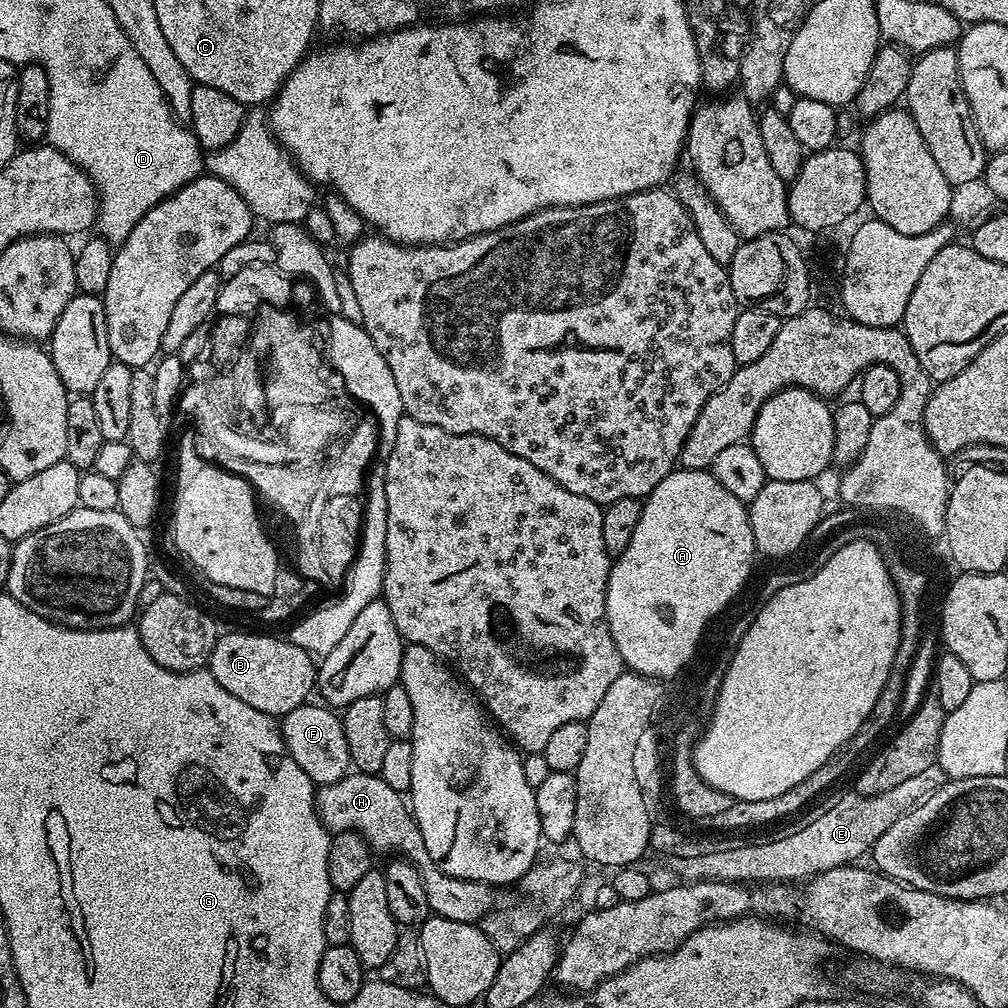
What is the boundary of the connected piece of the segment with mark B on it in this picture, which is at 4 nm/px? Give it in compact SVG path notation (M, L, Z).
M228 632L217 635L216 645L206 665L207 671L234 698L242 698L246 706L262 710L262 714L283 718L299 704L305 703L316 688L317 661L312 653L302 650L287 638L263 636L260 632Z

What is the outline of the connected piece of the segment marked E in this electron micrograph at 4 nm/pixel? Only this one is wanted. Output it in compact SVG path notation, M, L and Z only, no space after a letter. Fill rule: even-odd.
M938 766L914 774L885 792L873 796L851 794L844 796L837 804L821 811L818 822L805 824L798 834L783 836L777 840L767 839L762 844L745 844L738 850L720 850L718 852L700 852L694 858L672 860L672 872L684 882L718 880L722 884L755 885L757 882L804 882L826 870L851 865L860 855L867 853L877 838L898 818L914 810L930 794L937 792L946 782L944 771Z

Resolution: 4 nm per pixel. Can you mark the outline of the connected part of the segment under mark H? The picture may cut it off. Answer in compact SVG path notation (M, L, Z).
M353 771L338 782L316 789L316 812L329 833L356 832L364 837L373 853L399 854L420 871L426 886L426 898L433 914L453 920L479 925L480 921L497 907L496 896L489 885L473 880L459 880L442 870L430 858L426 842L422 842L422 830L418 830L405 797L395 792L379 774Z

